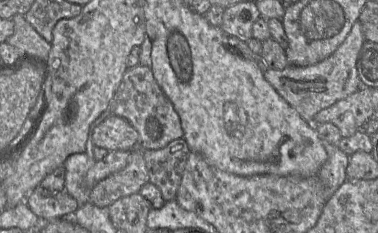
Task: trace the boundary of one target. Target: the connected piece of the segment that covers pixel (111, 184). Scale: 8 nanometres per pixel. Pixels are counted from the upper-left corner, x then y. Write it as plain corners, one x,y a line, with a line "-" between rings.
143,149
133,150
127,165
122,170
101,180
90,190
90,202
92,204
100,208
108,208
122,197
139,193
141,187
149,182
149,175
142,151

